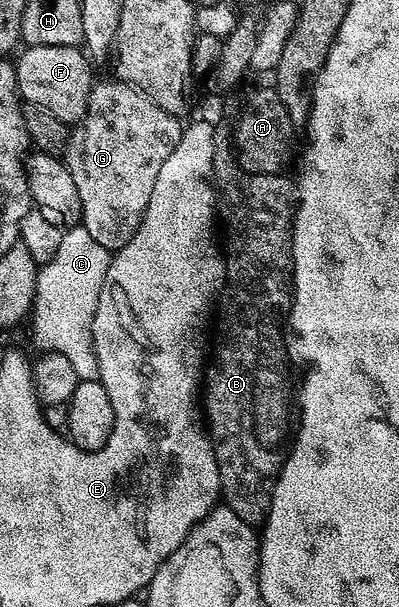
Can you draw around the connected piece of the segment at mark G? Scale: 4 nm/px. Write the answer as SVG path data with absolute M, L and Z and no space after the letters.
M95 81L90 89L86 115L73 123L64 147L64 161L80 196L80 225L105 250L117 252L136 236L160 164L172 156L172 148L180 144L183 123L175 115L164 112L144 92L127 82Z

